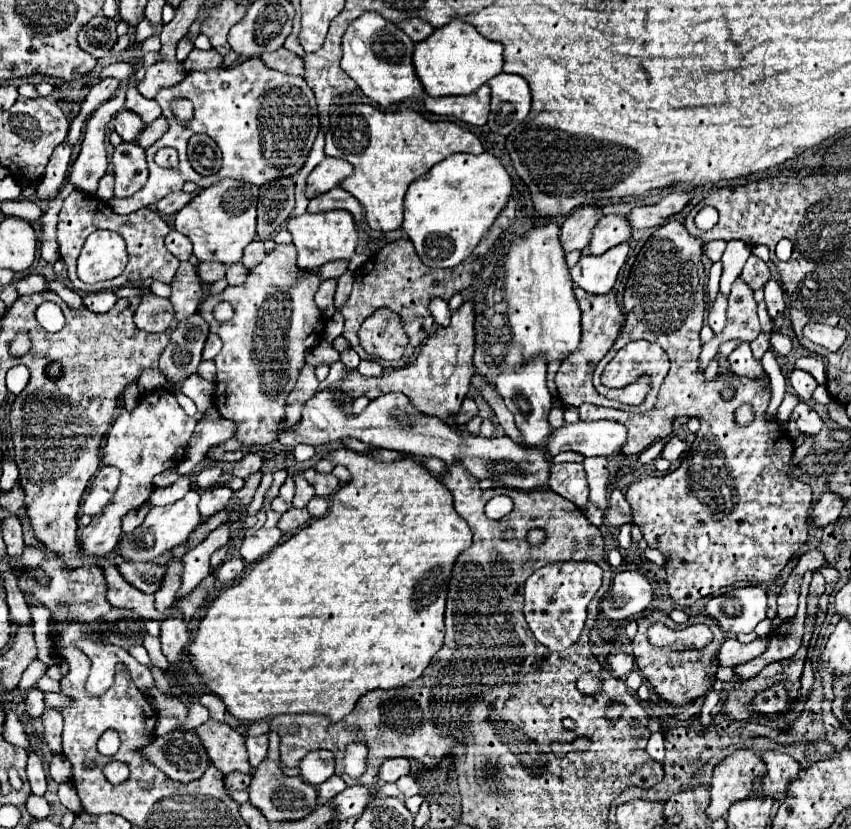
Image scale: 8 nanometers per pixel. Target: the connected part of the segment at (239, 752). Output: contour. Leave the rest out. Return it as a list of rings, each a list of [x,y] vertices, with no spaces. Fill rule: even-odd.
[[[207,720],[203,726],[195,730],[195,734],[201,738],[217,770],[221,770],[223,774],[229,772],[251,774],[251,764],[247,762],[245,738],[239,732],[235,732],[231,726]]]

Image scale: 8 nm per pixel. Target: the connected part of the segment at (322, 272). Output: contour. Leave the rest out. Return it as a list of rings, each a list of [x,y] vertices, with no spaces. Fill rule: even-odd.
[[[331,262],[327,266],[321,266],[319,270],[315,270],[315,274],[321,278],[321,280],[329,280],[329,278],[339,278],[343,276],[343,272],[347,270],[347,264],[345,262]]]

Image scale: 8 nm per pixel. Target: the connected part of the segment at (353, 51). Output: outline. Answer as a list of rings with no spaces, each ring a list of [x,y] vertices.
[[[365,12],[345,30],[343,40],[343,58],[341,68],[349,78],[357,82],[365,96],[377,102],[381,108],[389,108],[401,100],[415,98],[423,94],[423,86],[413,70],[413,42],[411,38],[399,30],[393,22],[385,20],[377,12]]]

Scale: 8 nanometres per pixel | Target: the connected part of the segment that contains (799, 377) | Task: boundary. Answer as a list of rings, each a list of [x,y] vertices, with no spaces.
[[[793,368],[793,370],[791,370],[789,382],[791,382],[791,386],[793,386],[795,394],[797,394],[801,400],[805,400],[805,402],[807,402],[807,400],[811,400],[813,390],[817,388],[815,378],[813,378],[809,372],[799,370],[799,368]]]

